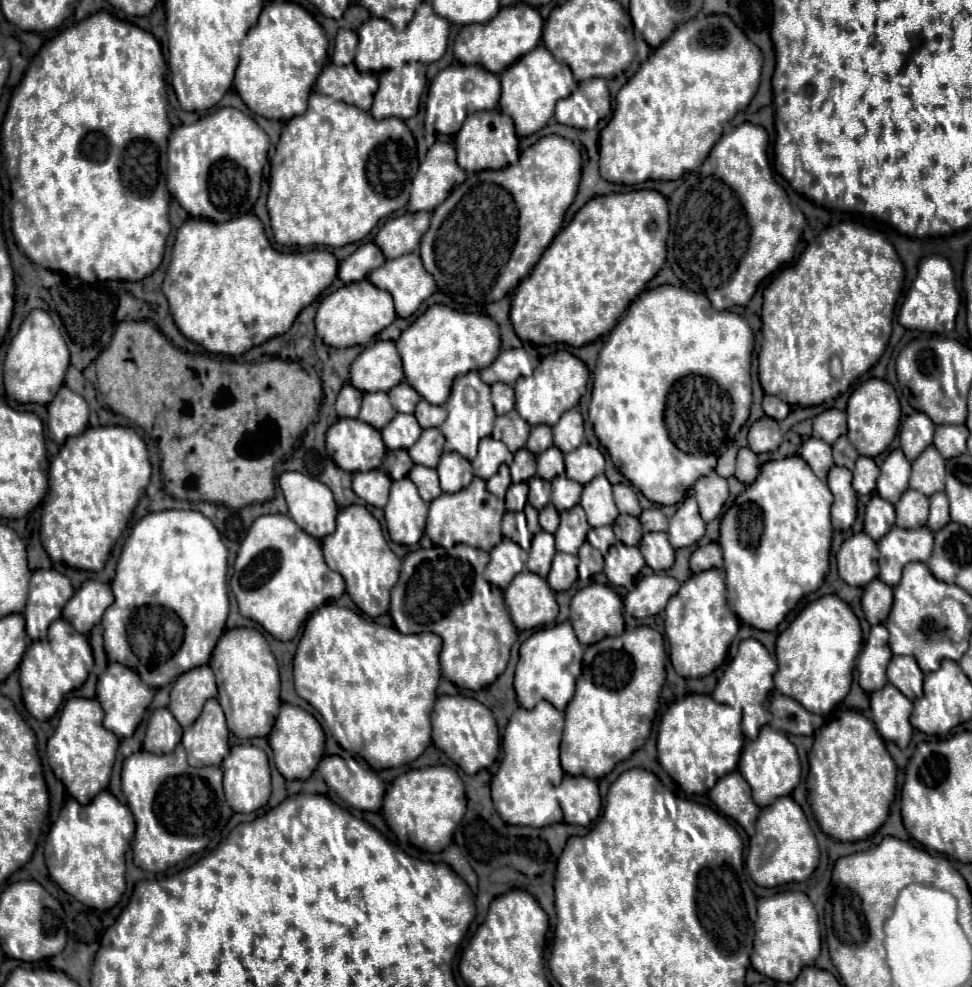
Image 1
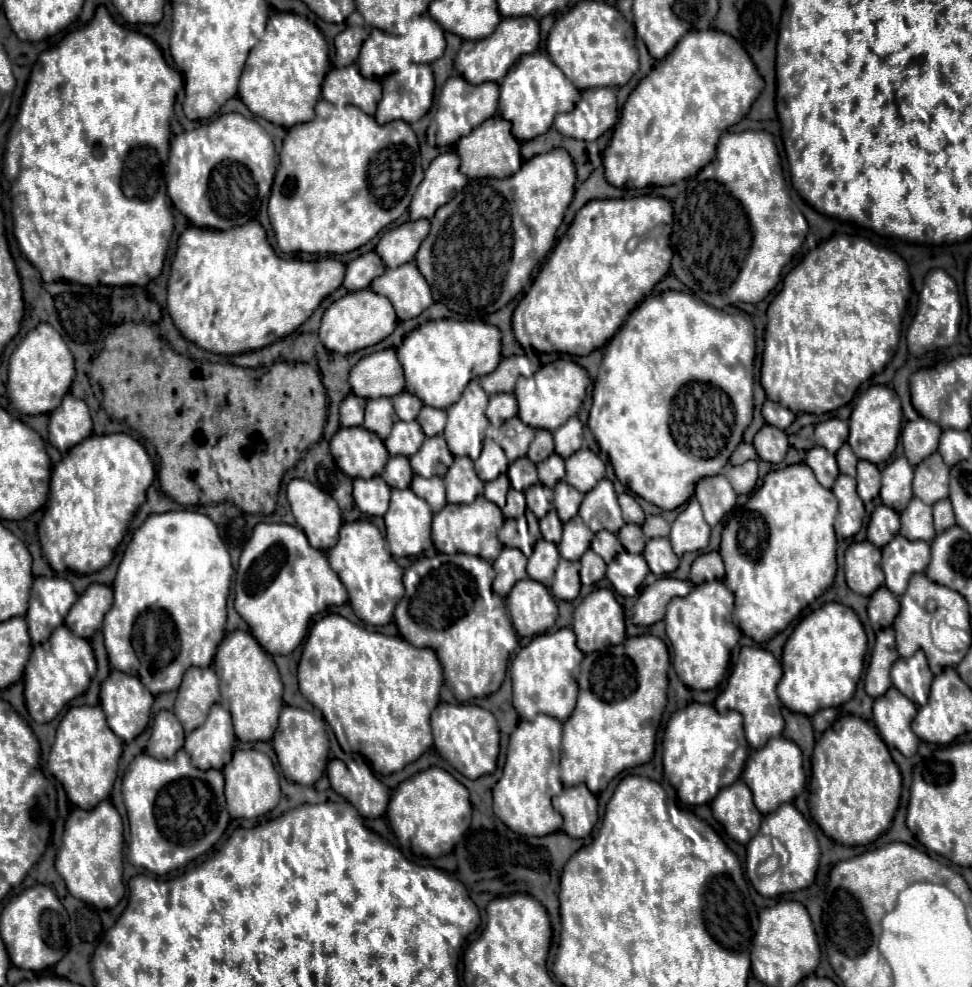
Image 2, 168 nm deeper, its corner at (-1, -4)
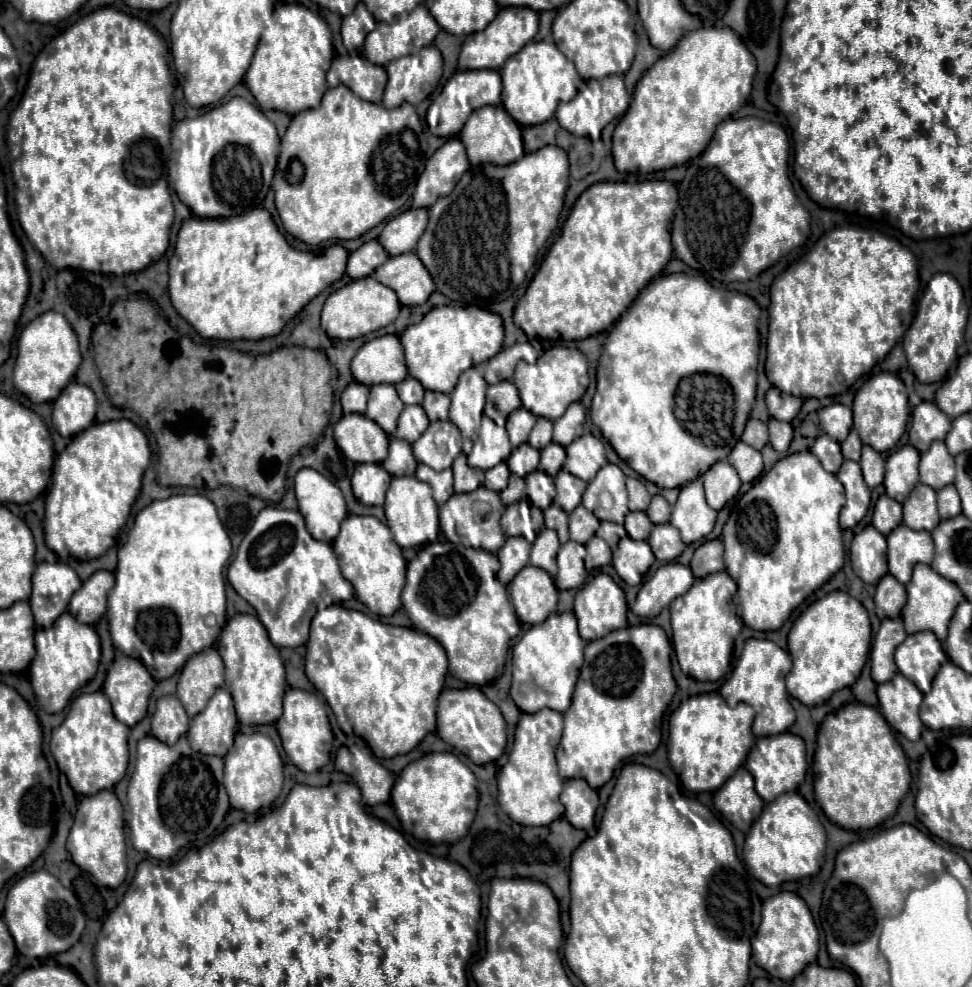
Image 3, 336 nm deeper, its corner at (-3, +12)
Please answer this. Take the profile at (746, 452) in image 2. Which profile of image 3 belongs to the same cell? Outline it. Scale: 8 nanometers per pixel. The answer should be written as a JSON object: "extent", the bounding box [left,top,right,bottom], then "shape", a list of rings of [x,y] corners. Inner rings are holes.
{"extent":[741,418,769,450],"shape":[[[749,418],[749,422],[747,422],[747,426],[745,426],[745,432],[743,432],[741,440],[743,440],[745,444],[749,444],[749,446],[761,450],[761,448],[767,444],[767,438],[769,438],[769,434],[767,434],[767,424]]]}

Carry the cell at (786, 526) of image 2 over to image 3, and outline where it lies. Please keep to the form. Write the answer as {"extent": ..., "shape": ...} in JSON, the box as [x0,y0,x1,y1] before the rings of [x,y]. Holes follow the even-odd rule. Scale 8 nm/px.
{"extent":[721,450,845,632],"shape":[[[809,450],[789,454],[773,464],[749,492],[733,506],[727,524],[723,526],[721,542],[725,546],[725,570],[737,582],[739,614],[743,622],[759,632],[777,630],[789,614],[817,588],[821,588],[844,564],[843,530],[839,526],[839,510],[845,504],[843,484],[835,474],[825,472],[817,456]]]}

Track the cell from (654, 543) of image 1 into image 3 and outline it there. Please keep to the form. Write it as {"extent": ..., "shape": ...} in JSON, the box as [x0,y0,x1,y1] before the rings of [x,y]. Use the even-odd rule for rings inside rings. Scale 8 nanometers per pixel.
{"extent":[647,524,685,562],"shape":[[[671,524],[653,526],[647,542],[649,542],[655,558],[661,562],[675,560],[685,550],[681,536],[677,536],[677,528],[673,528]]]}

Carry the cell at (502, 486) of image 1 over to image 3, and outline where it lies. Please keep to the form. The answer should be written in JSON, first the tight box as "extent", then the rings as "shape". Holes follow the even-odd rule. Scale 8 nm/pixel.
{"extent":[483,462,511,492],"shape":[[[501,462],[501,464],[497,464],[497,466],[493,466],[491,470],[487,470],[487,472],[485,472],[485,482],[483,482],[483,486],[493,488],[495,492],[501,492],[501,490],[505,490],[505,488],[507,488],[509,474],[511,474],[511,472],[509,472],[507,464],[505,464],[505,462]]]}

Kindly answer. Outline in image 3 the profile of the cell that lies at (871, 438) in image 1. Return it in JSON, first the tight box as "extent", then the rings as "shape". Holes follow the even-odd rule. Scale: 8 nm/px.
{"extent":[853,372,909,452],"shape":[[[877,372],[857,390],[853,402],[853,430],[861,436],[863,444],[869,444],[877,452],[891,450],[899,442],[901,434],[905,432],[907,418],[909,418],[907,390],[897,374]]]}

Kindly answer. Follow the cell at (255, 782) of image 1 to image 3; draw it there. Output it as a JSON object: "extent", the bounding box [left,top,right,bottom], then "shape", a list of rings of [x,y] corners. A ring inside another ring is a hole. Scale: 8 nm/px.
{"extent":[225,732,283,812],"shape":[[[260,732],[251,734],[237,733],[233,748],[225,756],[225,790],[233,808],[245,812],[257,812],[263,806],[269,806],[283,788],[283,760],[269,736]]]}

